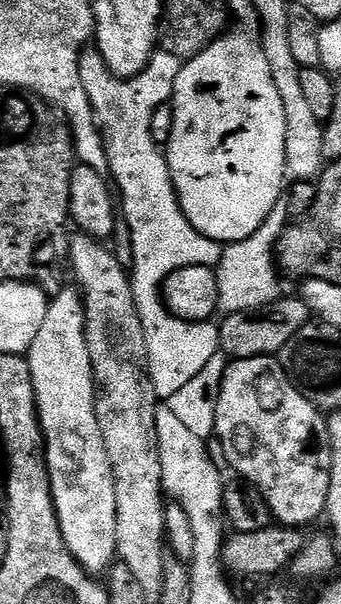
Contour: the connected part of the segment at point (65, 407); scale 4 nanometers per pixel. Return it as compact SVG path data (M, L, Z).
M58 290L50 302L43 329L39 329L39 337L35 337L27 358L35 385L37 415L41 418L41 431L45 434L45 461L49 468L50 489L63 541L83 570L93 577L101 577L117 559L115 477L107 457L107 445L103 445L103 433L99 429L97 382L93 380L91 353L85 336L85 305L76 290L65 290Z

